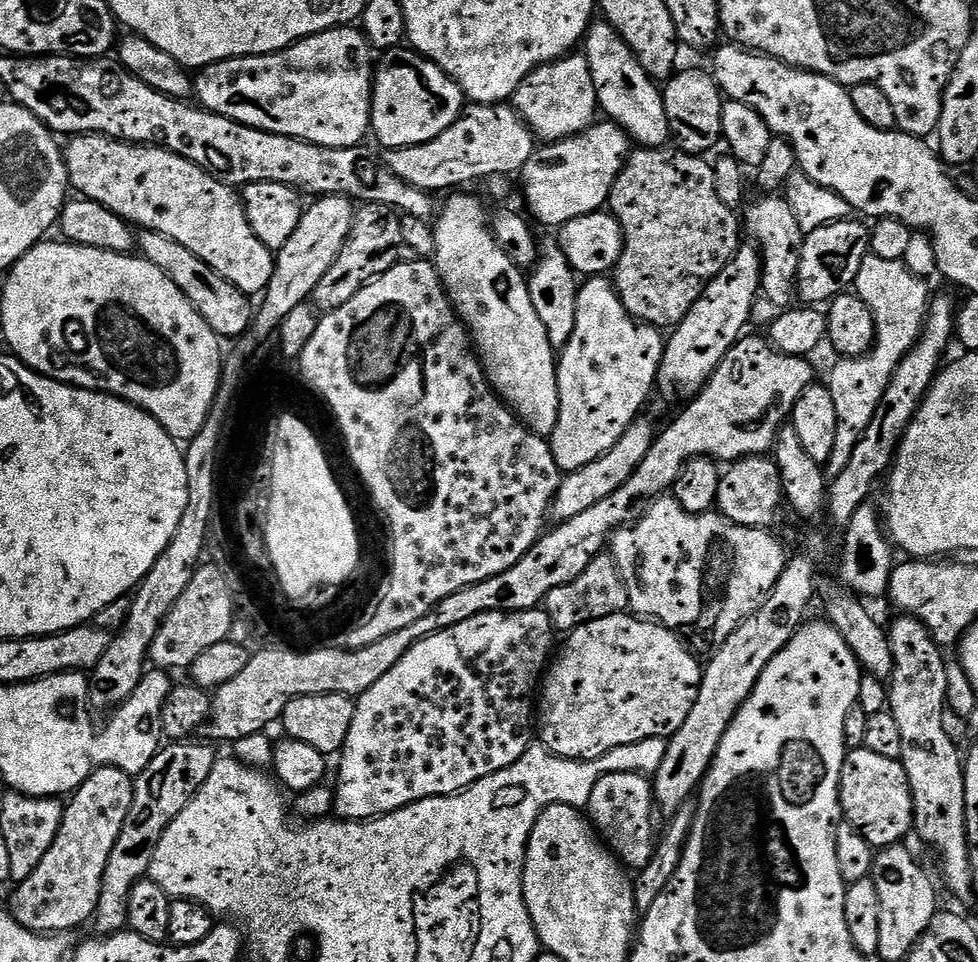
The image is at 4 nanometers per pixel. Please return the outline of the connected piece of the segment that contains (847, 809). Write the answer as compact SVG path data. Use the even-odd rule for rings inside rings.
M865 747L851 749L848 753L844 778L840 783L840 807L843 819L851 824L856 831L863 834L866 842L870 842L873 849L876 850L901 843L905 839L903 836L908 831L910 833L913 831L916 819L916 804L912 797L910 778L903 763L900 760L882 758L882 754L874 754Z

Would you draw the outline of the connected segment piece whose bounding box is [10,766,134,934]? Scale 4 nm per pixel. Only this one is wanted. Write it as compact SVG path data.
M107 766L93 768L86 782L82 782L82 786L71 793L64 810L64 825L58 830L58 838L54 838L54 846L46 850L46 858L38 862L38 870L15 885L10 914L23 928L41 934L68 934L71 928L87 920L89 923L95 917L98 894L102 890L102 874L106 874L106 861L110 858L110 850L114 850L114 842L118 842L118 834L122 834L126 814L130 814L133 802L133 777L120 768Z

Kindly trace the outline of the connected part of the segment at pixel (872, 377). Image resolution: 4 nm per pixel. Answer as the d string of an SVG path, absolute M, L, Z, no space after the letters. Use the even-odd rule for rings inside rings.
M869 254L862 262L854 292L872 312L876 338L872 349L864 356L837 359L826 379L830 398L834 398L834 411L838 414L838 434L826 465L829 473L842 471L846 462L850 462L850 454L870 426L870 418L874 418L874 410L878 410L878 402L882 402L882 394L886 394L886 386L890 386L890 378L894 378L894 370L898 370L902 358L906 358L908 351L920 340L928 318L928 284L927 279L913 274L903 260L887 260Z

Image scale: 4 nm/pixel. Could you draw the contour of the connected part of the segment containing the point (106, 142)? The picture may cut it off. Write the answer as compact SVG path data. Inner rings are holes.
M99 134L74 136L67 143L68 148L66 144L63 154L64 165L68 168L68 182L75 191L76 188L80 191L77 193L83 199L106 206L106 210L118 214L137 229L166 234L166 238L186 246L190 254L198 254L198 258L206 262L210 270L222 274L226 282L238 286L238 290L242 290L250 298L267 292L268 283L274 274L276 257L266 246L262 246L262 242L258 242L258 238L254 238L254 230L250 230L250 222L244 213L243 199L237 193L235 196L232 193L235 191L229 185L215 180L194 162L163 146L126 144L122 140Z

